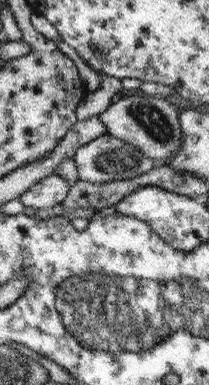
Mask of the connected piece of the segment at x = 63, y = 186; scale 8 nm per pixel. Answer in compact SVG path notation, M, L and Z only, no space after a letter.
M57 172L41 179L38 183L25 191L19 200L28 212L34 213L37 209L50 209L62 203L69 192L70 185Z

